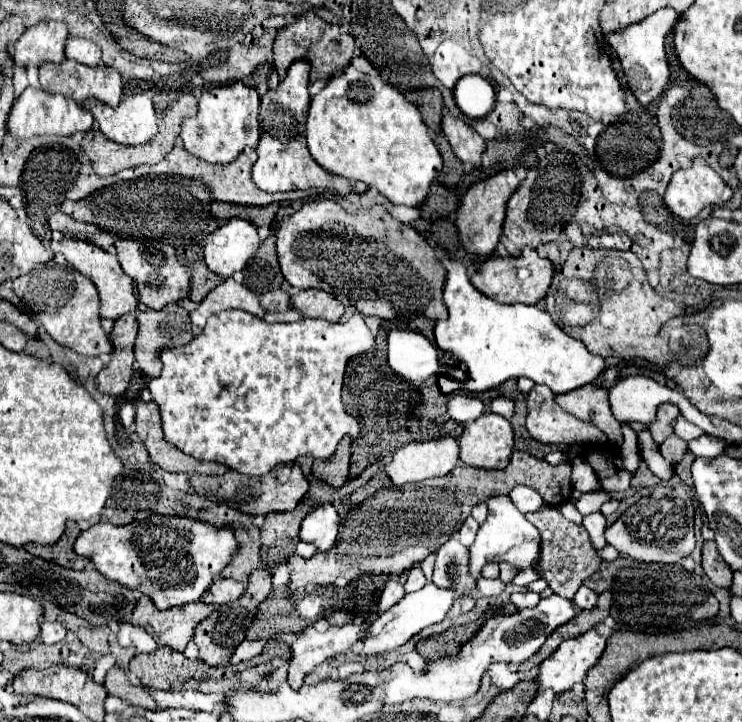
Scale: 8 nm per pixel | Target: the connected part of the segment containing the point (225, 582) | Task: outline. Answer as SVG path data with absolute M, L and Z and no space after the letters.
M220 577L220 579L216 579L216 583L212 583L204 601L214 603L214 605L224 605L224 603L236 601L244 591L246 591L246 583Z

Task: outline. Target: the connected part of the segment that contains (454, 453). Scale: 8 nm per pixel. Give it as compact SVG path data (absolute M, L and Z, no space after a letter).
M452 437L408 443L394 453L394 459L386 467L386 475L396 487L430 477L444 477L456 467L458 453L458 441Z

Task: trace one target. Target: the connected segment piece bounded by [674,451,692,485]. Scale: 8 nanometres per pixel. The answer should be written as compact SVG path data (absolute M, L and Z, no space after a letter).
M686 451L686 455L684 455L684 459L678 463L678 465L674 465L674 471L682 477L682 481L686 481L688 485L690 485L690 463L692 463L692 455L690 455L690 451Z

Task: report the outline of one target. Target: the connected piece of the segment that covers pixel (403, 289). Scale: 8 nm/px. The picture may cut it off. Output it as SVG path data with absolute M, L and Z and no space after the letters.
M320 199L304 203L294 215L284 219L276 231L278 261L286 281L294 287L316 287L334 295L344 305L356 307L364 315L376 315L380 319L424 315L428 319L446 319L448 311L442 301L444 267L436 259L436 249L410 225L396 221L388 209L374 205L370 209L358 209L348 213L334 199Z

